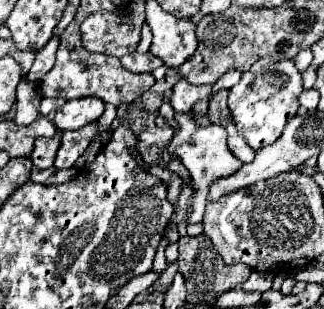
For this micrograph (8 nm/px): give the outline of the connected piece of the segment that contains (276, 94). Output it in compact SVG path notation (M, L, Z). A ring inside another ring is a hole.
M262 57L242 73L242 79L230 89L228 109L232 113L236 129L246 137L252 149L258 151L280 137L288 117L294 117L300 107L298 97L302 91L302 77L292 59L274 61L270 57Z

